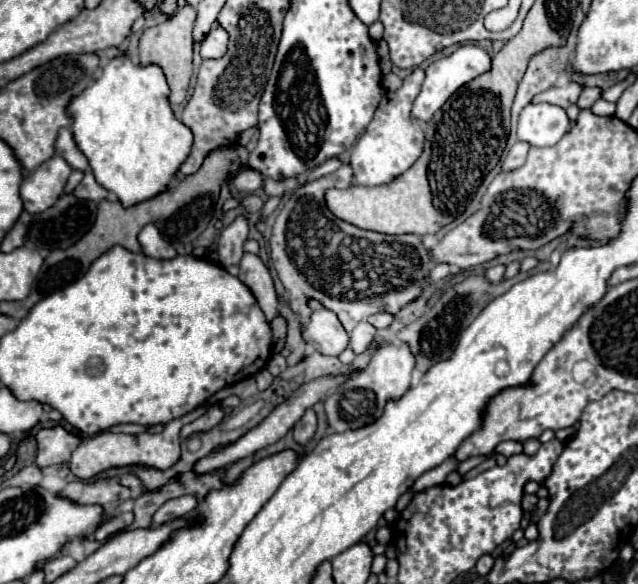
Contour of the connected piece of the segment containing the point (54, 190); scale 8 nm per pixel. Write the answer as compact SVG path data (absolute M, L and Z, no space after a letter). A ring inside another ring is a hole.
M53 156L47 162L43 162L21 182L19 194L23 200L23 208L29 214L37 214L53 206L55 200L61 196L69 174L71 168L69 164L65 164L61 156Z

